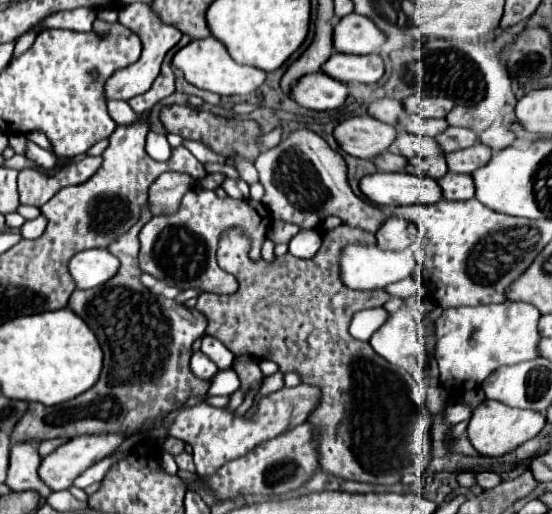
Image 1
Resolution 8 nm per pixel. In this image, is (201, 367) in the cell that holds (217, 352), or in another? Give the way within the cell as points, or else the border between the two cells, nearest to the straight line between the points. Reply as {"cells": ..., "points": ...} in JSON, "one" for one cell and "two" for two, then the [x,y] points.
{"cells":"two","points":[[200,350],[202,353],[206,354],[206,357],[209,357],[218,366],[219,370]]}

